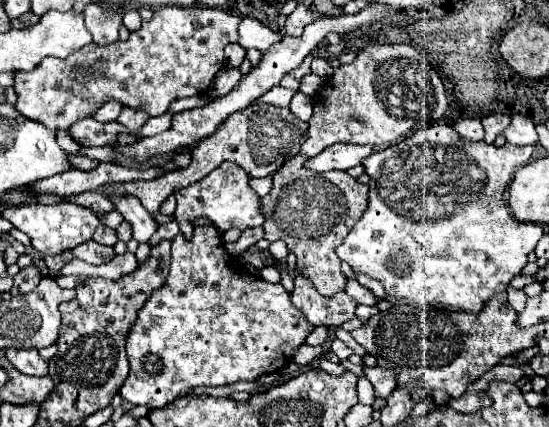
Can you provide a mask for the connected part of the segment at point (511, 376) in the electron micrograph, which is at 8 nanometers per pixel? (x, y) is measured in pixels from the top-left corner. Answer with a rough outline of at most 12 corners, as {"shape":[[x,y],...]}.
{"shape":[[496,364],[490,380],[516,382],[524,370],[516,364]]}

